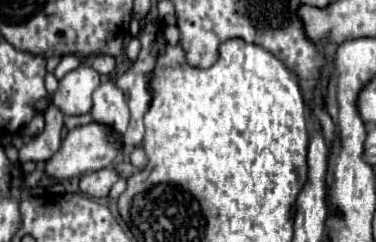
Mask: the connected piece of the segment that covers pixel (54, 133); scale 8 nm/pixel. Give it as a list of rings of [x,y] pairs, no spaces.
[[[49,106],[43,116],[45,116],[45,130],[19,150],[19,160],[21,162],[27,162],[27,160],[31,160],[31,162],[45,162],[61,146],[63,114],[55,106]]]

